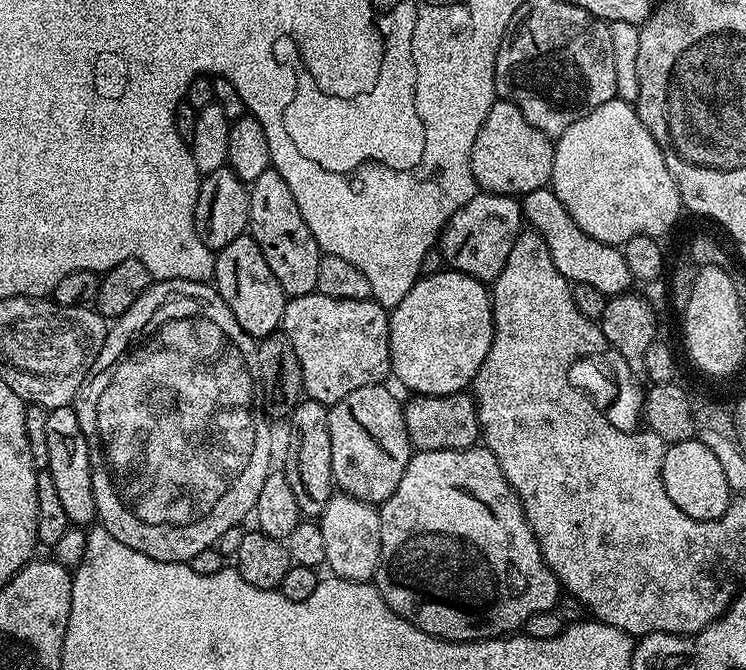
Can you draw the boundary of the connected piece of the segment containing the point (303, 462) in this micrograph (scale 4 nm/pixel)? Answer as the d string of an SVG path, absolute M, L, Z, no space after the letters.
M301 399L293 410L288 424L288 449L284 452L282 471L298 502L301 517L319 518L334 494L332 463L330 462L329 405L317 400Z

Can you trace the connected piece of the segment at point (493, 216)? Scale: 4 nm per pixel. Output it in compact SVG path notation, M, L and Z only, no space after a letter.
M477 191L466 206L462 206L448 219L448 224L440 233L438 247L444 256L445 265L451 271L470 274L470 278L491 282L502 274L506 266L506 258L510 258L510 250L514 250L514 242L518 239L522 231L522 204L517 197L503 196L493 192Z

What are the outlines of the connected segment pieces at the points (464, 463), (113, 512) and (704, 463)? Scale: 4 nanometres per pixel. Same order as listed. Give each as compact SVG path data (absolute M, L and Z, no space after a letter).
M473 446L462 450L430 450L429 452L417 451L408 460L406 470L402 474L402 482L398 482L398 490L390 494L390 498L379 505L380 521L382 522L382 554L376 567L374 583L382 594L384 601L406 622L418 626L426 634L436 636L440 640L453 642L467 642L470 640L491 640L504 638L509 634L516 634L527 620L548 612L562 597L560 583L555 574L546 566L540 553L538 542L524 517L524 506L516 497L516 491L506 482L502 470L498 466L498 458L489 448Z
M189 280L153 282L136 299L134 306L126 310L126 314L111 321L106 342L98 358L89 368L82 386L76 391L74 407L78 414L78 426L82 426L82 434L86 434L88 443L94 502L99 523L110 534L114 534L118 542L130 546L130 550L138 550L138 554L146 554L146 558L154 558L158 562L186 564L201 550L215 548L227 529L243 525L246 521L244 519L247 516L249 519L255 513L262 482L266 482L273 467L272 440L268 437L270 420L265 413L264 399L260 393L256 346L257 341L248 336L246 330L242 330L242 326L238 326L234 314L230 314L220 293L208 282L202 284Z
M698 438L669 444L664 450L662 462L662 482L670 502L678 506L690 518L695 520L717 520L727 510L730 503L730 491L726 482L725 471L709 447Z

